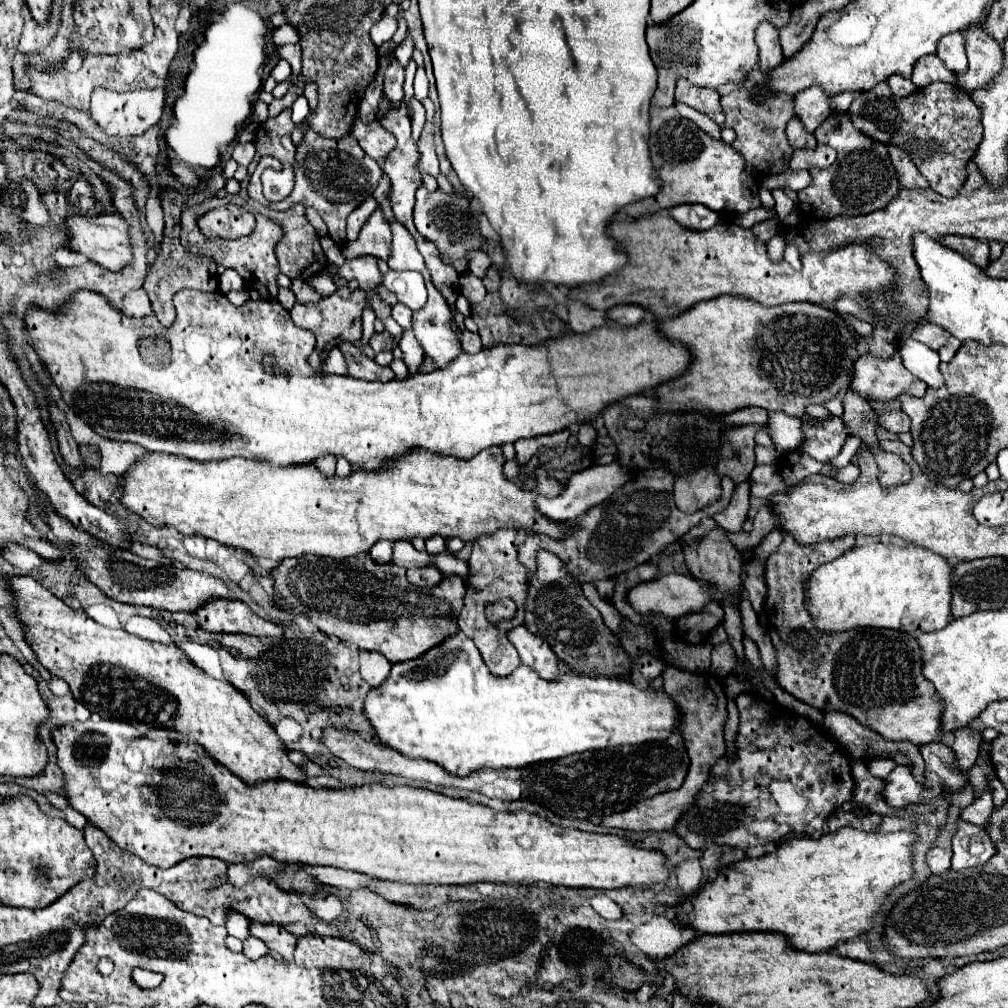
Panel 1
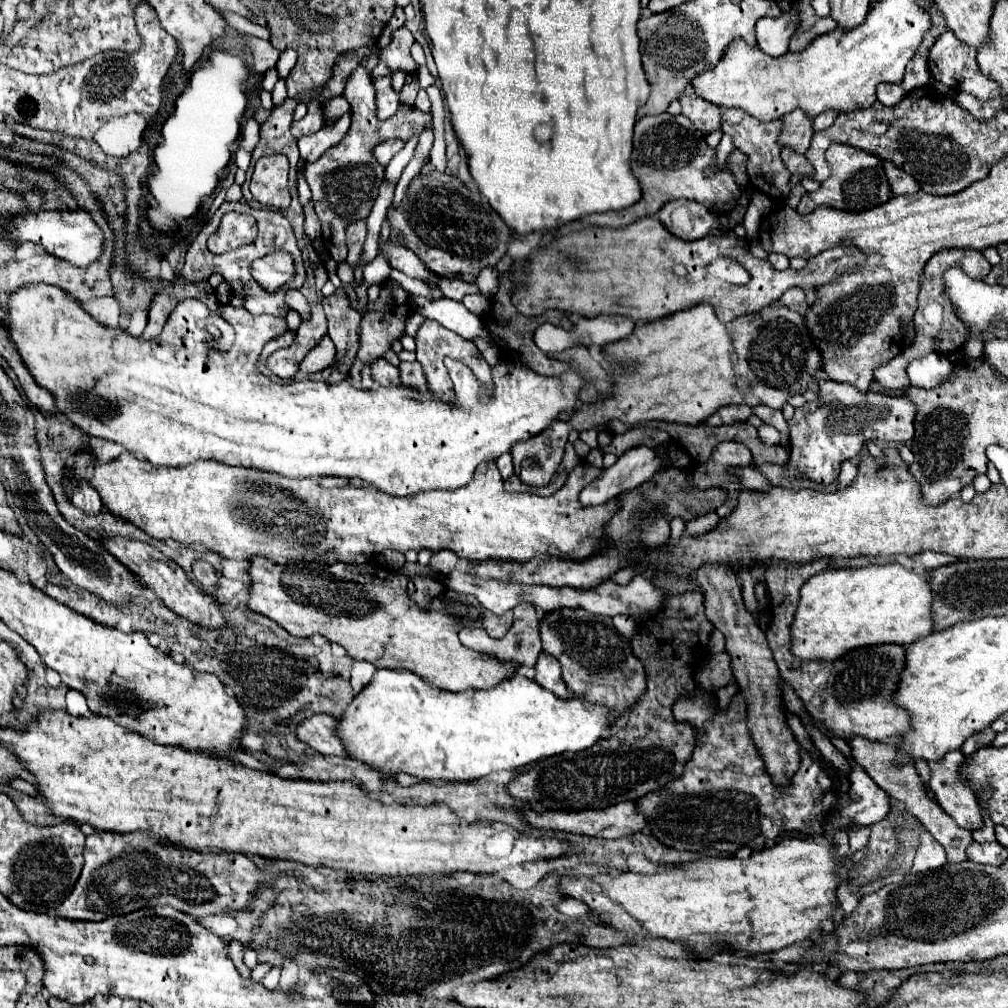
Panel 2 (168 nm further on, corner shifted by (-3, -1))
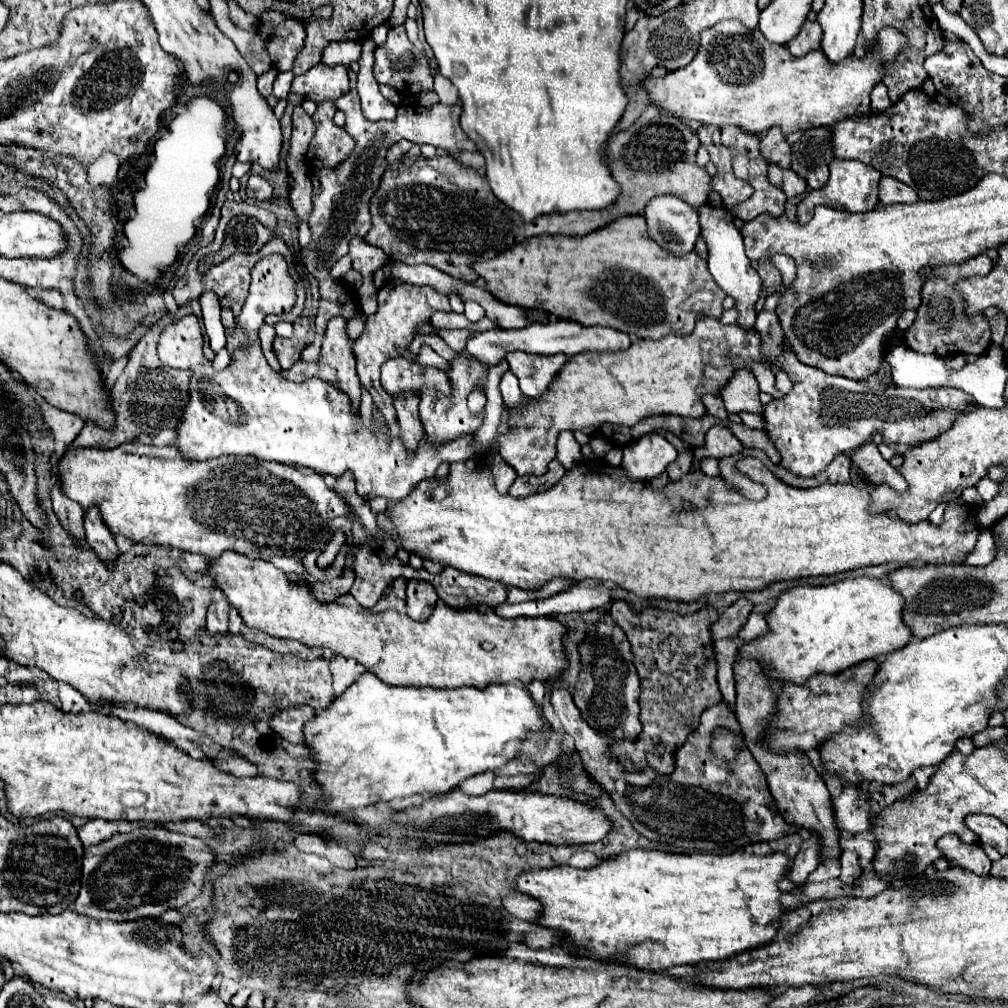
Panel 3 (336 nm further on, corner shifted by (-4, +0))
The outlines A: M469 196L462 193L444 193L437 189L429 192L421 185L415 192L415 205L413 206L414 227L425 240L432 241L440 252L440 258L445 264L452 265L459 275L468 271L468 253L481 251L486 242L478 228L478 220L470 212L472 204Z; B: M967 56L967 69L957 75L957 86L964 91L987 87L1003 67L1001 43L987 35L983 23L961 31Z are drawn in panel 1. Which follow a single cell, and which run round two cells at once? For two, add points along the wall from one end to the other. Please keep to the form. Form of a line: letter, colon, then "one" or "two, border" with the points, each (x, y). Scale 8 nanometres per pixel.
A: one
B: one

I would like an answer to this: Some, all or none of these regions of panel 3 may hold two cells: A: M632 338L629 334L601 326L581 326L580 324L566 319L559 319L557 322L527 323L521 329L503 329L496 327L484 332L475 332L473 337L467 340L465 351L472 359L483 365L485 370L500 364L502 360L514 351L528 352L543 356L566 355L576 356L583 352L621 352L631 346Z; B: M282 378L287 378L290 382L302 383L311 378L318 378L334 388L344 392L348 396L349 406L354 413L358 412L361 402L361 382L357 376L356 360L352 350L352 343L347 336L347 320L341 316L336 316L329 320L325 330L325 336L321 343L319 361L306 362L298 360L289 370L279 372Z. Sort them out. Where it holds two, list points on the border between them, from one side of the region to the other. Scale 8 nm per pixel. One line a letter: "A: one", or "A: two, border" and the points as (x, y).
A: one
B: one

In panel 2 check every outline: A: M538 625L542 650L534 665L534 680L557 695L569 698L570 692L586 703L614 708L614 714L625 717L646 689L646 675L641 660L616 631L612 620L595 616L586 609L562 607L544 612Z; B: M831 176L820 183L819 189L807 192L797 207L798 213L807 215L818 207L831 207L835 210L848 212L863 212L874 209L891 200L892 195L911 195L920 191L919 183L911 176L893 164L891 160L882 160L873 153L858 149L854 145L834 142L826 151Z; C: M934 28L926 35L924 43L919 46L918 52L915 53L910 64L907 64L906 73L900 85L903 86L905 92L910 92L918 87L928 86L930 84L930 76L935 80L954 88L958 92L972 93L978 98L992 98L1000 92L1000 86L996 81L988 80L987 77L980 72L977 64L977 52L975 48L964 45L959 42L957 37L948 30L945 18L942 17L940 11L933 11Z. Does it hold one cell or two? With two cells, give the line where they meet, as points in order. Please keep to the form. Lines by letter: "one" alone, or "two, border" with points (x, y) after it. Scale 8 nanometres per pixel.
A: two, border (542, 650), (544, 649), (552, 654), (560, 662), (561, 678), (568, 687)
B: two, border (883, 160), (882, 167), (892, 194)
C: two, border (948, 30), (945, 30), (928, 50), (927, 66), (930, 75)

